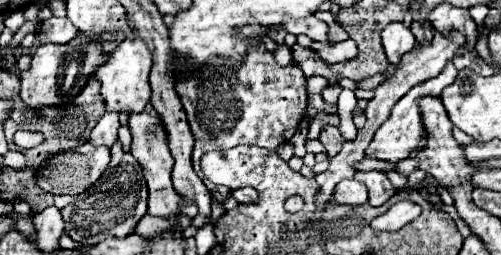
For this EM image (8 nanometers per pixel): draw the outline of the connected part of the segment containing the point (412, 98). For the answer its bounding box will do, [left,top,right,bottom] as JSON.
[367,60,457,162]

